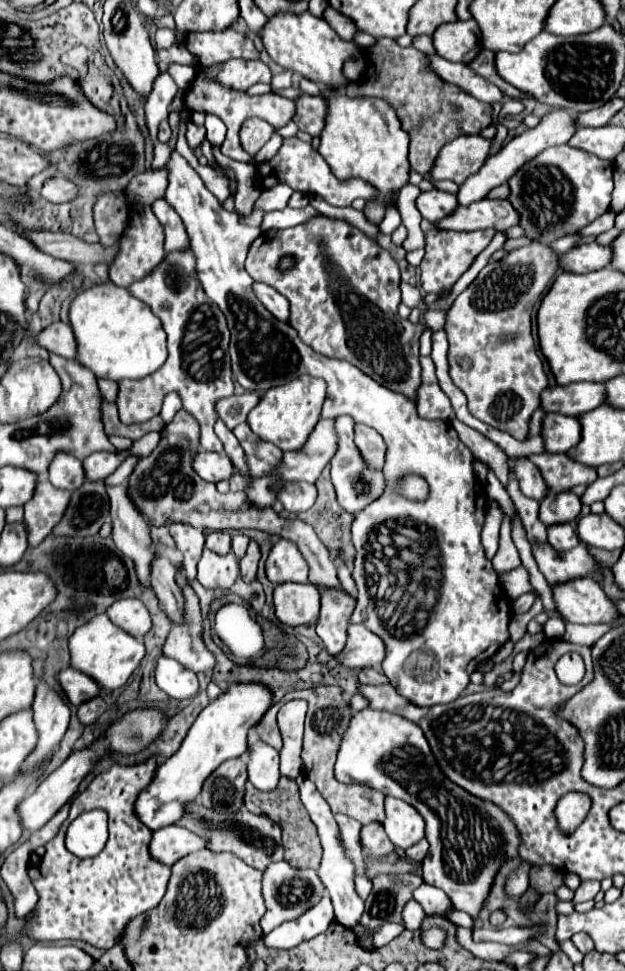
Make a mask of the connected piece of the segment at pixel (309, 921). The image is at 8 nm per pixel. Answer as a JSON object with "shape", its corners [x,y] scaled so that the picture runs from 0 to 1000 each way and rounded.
{"shape":[[[517,922],[504,934],[491,936],[475,946],[456,949],[443,957],[437,957],[424,965],[424,973],[440,975],[440,977],[475,975],[478,971],[494,969],[494,967],[507,965],[510,961],[517,961],[526,955],[526,951],[533,949],[533,944],[536,942],[533,942],[530,926],[526,926],[526,922]]]}

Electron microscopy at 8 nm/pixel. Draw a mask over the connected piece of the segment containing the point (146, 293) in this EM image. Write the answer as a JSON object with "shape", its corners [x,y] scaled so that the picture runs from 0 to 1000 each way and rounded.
{"shape":[[[306,256],[274,258],[264,263],[258,273],[245,277],[235,285],[210,291],[210,304],[222,310],[235,312],[258,329],[258,335],[267,343],[267,372],[245,386],[232,390],[194,390],[187,392],[187,419],[190,432],[197,438],[232,436],[242,429],[254,427],[261,409],[270,403],[283,403],[293,413],[293,421],[306,425],[322,438],[322,460],[331,464],[357,467],[357,456],[341,444],[341,436],[347,432],[344,413],[373,407],[373,390],[370,390],[370,374],[366,374],[366,339],[360,333],[360,324],[350,316],[328,304],[315,281],[312,281],[312,263]]]}

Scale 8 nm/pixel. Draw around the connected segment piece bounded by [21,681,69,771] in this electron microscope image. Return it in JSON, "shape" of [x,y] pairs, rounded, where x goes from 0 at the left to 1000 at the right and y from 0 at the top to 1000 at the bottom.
{"shape":[[[62,701],[50,728],[56,734],[62,763],[53,778],[40,782],[34,794],[78,782],[78,778],[88,775],[88,771],[94,771],[94,765],[110,749],[110,726],[72,701]]]}

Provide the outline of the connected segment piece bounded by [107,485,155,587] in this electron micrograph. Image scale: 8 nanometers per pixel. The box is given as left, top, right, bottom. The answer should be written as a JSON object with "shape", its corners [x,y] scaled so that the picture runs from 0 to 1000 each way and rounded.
{"shape":[[[200,499],[174,502],[171,504],[178,514],[178,555],[184,557],[184,563],[216,580],[216,590],[222,594],[222,600],[232,605],[242,605],[238,592],[242,592],[242,580],[248,576],[248,565],[238,541],[219,526],[213,526],[213,518],[200,514]]]}

